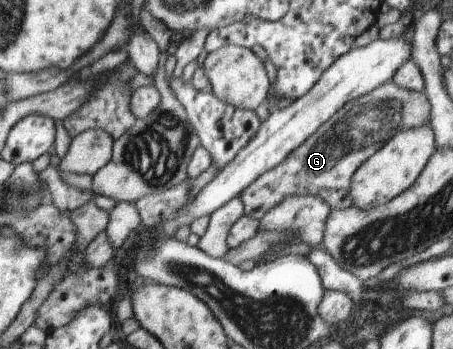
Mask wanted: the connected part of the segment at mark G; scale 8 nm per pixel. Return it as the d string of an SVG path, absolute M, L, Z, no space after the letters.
M390 81L348 101L280 165L262 173L242 191L240 198L244 214L252 219L262 219L272 207L280 205L290 195L320 197L332 210L349 208L353 205L350 182L356 169L396 133L404 129L418 129L420 125L430 125L430 102L426 92L411 92Z

